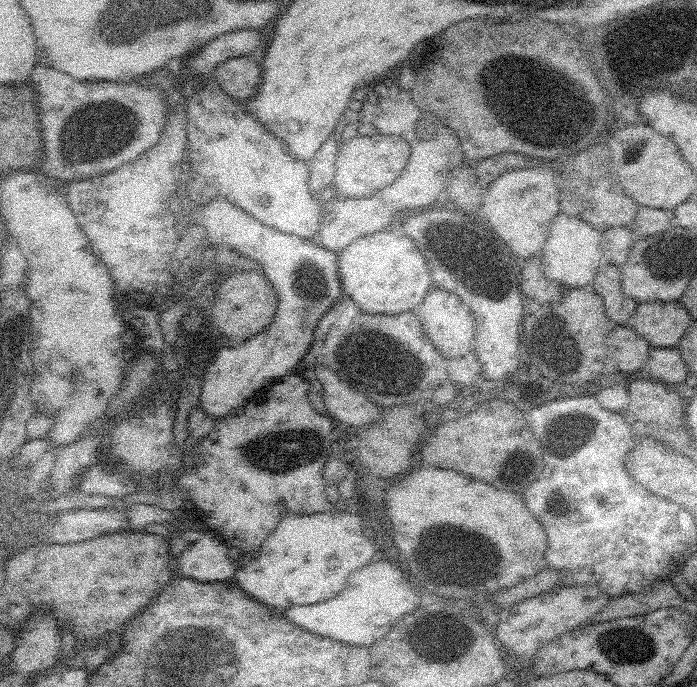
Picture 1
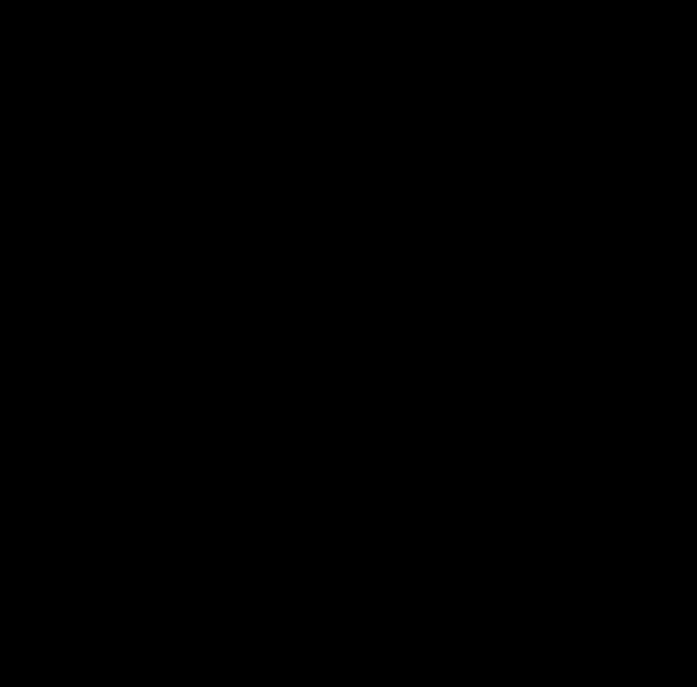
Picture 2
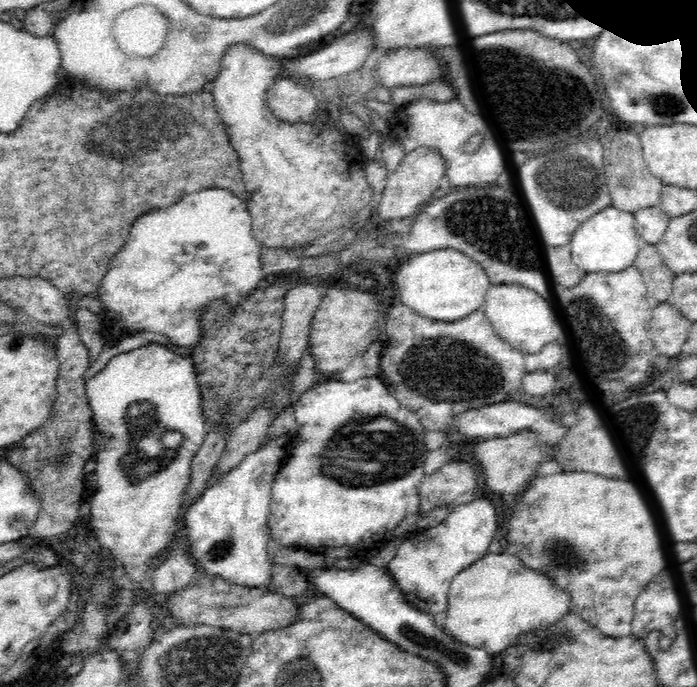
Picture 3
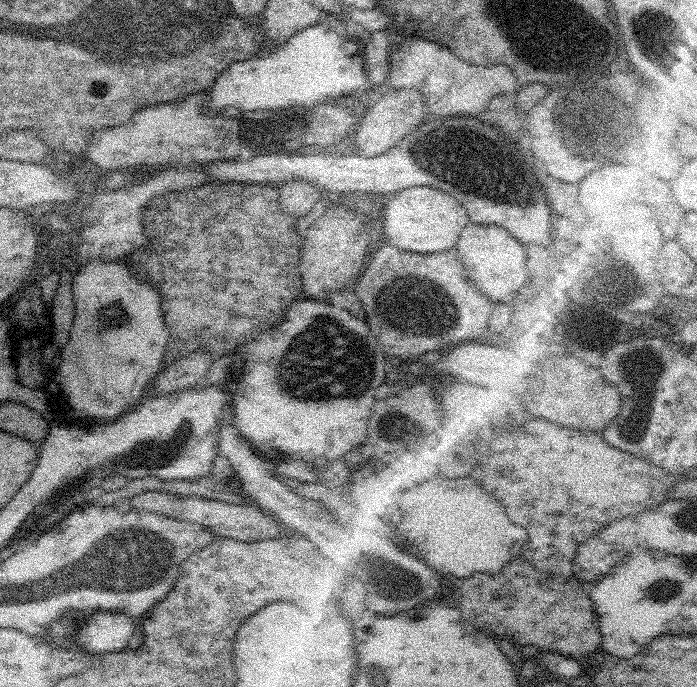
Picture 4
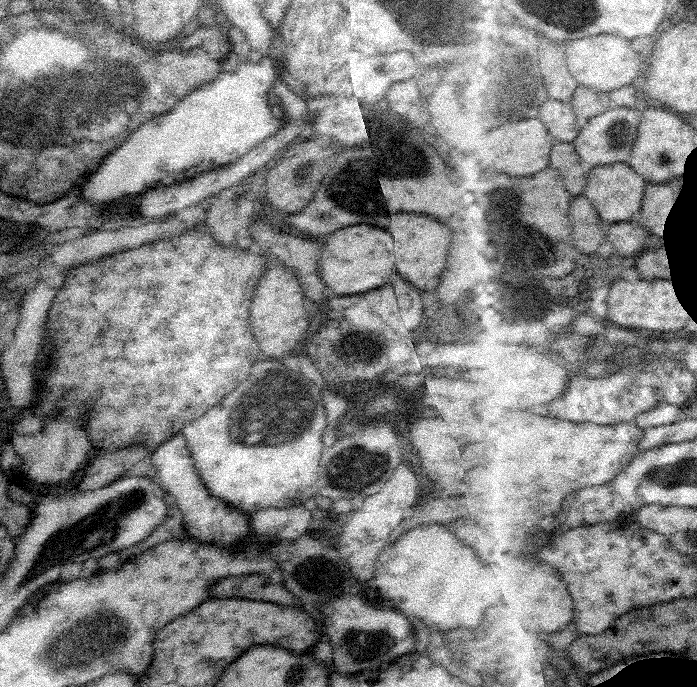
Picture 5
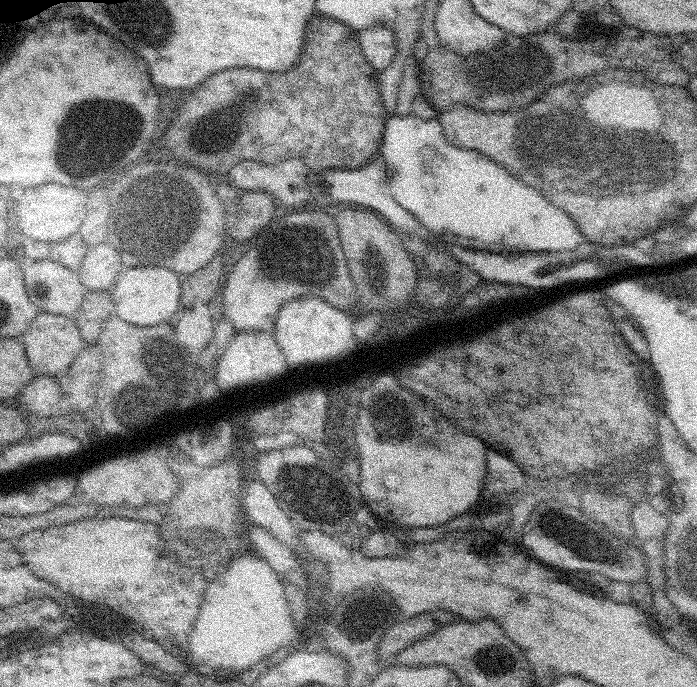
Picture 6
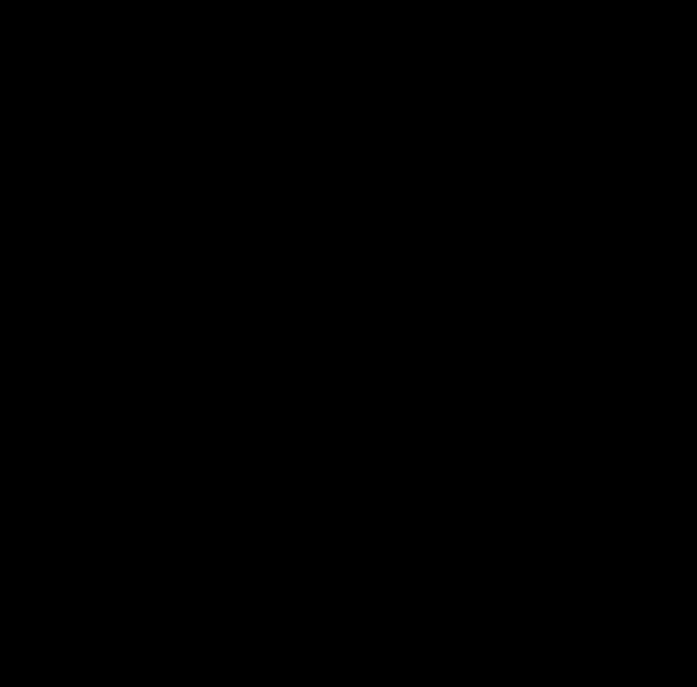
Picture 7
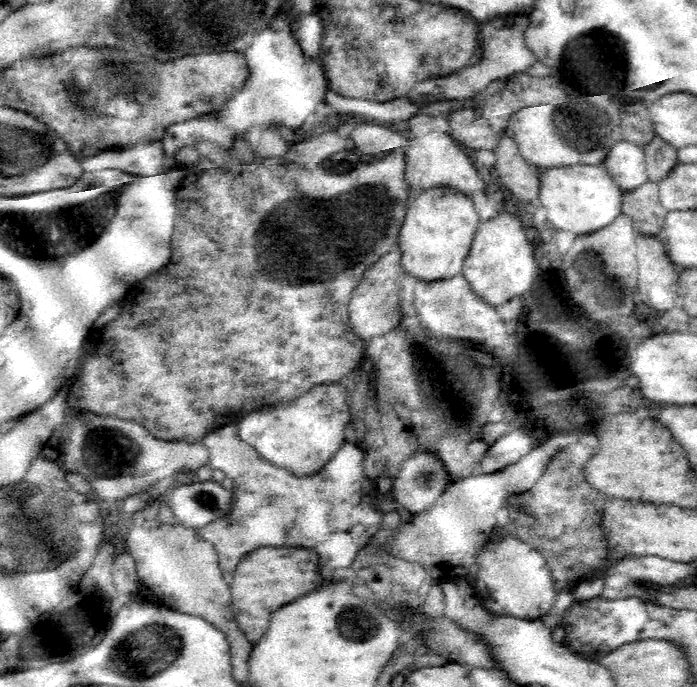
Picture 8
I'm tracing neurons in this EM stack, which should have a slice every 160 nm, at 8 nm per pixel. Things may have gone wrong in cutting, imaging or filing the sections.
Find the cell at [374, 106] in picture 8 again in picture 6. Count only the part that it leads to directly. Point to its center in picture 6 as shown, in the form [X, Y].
[369, 187]

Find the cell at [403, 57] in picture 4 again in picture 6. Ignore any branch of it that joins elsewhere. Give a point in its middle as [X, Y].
[291, 182]

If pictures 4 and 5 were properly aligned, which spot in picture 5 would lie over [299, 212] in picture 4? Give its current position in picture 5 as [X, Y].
[229, 270]

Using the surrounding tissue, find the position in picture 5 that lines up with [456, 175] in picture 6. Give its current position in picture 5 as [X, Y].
[206, 111]

